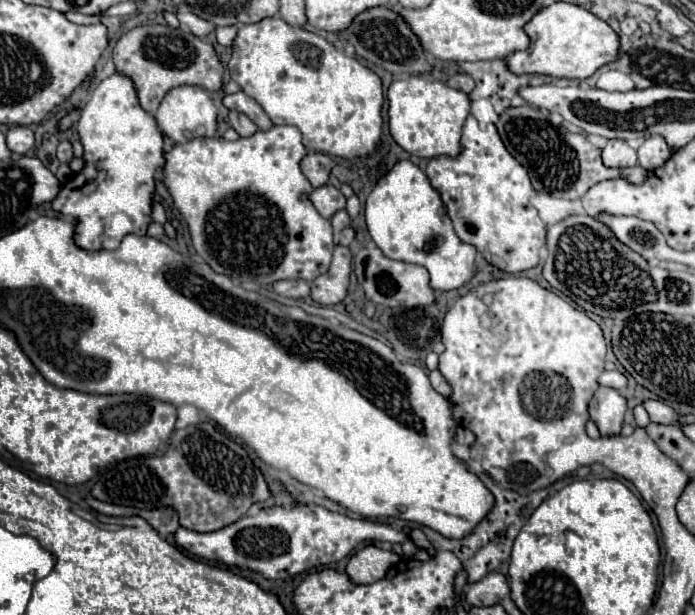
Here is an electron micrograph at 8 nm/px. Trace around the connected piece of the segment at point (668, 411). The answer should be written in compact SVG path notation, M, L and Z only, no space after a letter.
M645 400L643 406L649 412L649 418L653 422L659 422L659 424L675 424L677 422L677 412L659 400Z

